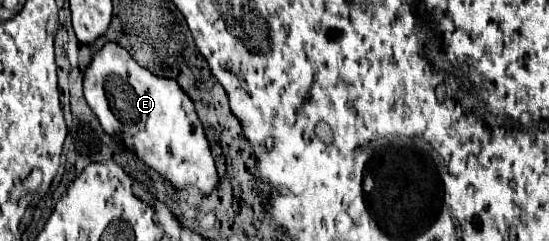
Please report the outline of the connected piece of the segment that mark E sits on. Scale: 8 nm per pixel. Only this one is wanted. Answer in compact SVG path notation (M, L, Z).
M107 42L87 64L83 90L103 130L107 134L129 134L131 148L135 144L135 154L173 186L195 186L201 194L211 194L217 188L219 176L203 126L195 114L191 98L173 78L151 74L137 64L127 48Z

